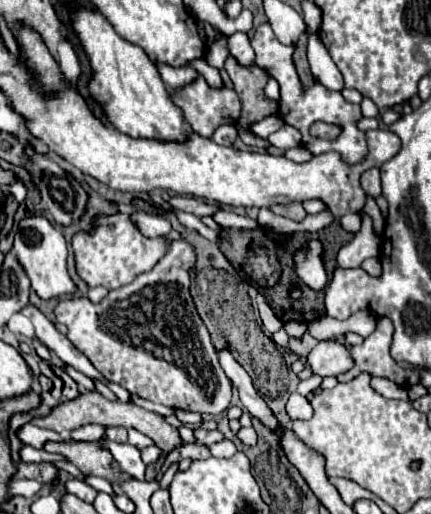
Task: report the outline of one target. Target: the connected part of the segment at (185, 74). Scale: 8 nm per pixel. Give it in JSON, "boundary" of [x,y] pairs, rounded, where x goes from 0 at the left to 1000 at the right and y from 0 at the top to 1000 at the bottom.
{"boundary":[[[362,121],[362,132],[367,132],[367,144],[371,152],[394,167],[394,171],[413,171],[413,167],[432,167],[436,160],[445,160],[459,140],[450,132],[399,132],[390,125],[371,125]]]}

